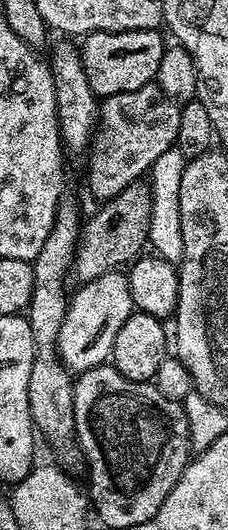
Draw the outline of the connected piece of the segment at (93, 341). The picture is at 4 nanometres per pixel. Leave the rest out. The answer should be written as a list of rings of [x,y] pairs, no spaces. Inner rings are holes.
[[[121,271],[105,272],[100,278],[85,281],[78,293],[69,297],[66,305],[66,317],[60,326],[58,335],[58,356],[71,373],[81,374],[96,366],[107,363],[111,359],[116,342],[116,334],[120,334],[120,326],[128,322],[135,311],[134,299],[130,297],[130,281]]]

